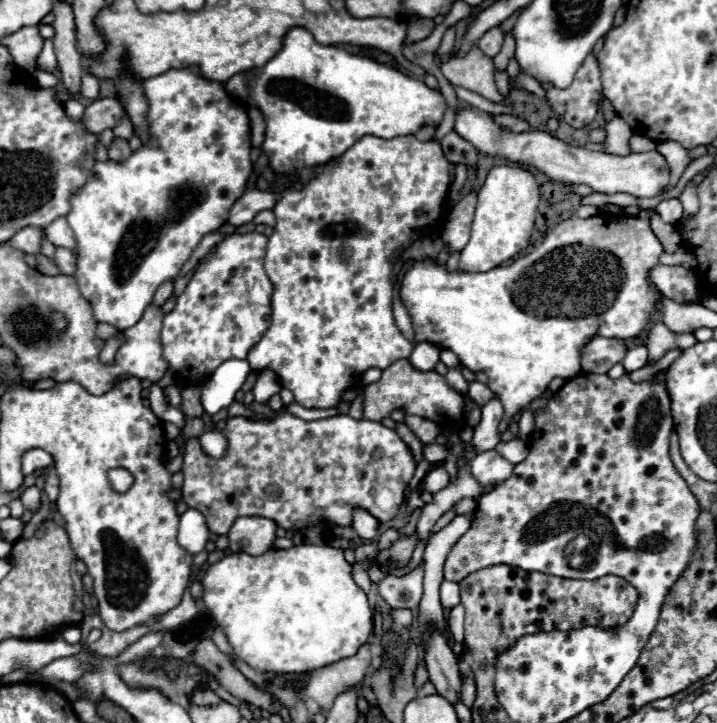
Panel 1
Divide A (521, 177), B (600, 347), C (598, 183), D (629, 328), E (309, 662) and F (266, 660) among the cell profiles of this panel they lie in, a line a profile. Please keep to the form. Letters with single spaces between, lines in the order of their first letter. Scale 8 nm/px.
A
B
C
D
E F

